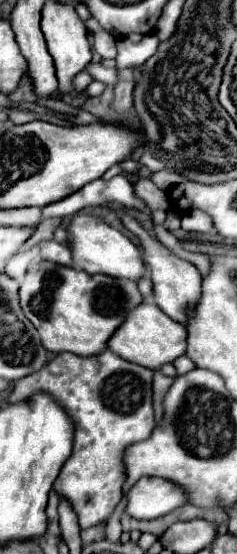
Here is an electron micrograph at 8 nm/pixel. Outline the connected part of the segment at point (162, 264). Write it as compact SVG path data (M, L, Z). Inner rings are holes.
M118 211L116 215L122 219L124 227L126 227L128 231L132 231L132 233L140 239L142 253L144 253L144 263L150 267L150 279L152 279L152 283L154 283L154 293L152 293L154 303L156 303L166 315L170 315L174 321L180 321L182 325L186 325L186 323L188 323L186 307L192 305L192 303L196 301L196 297L200 297L200 285L202 285L202 275L200 275L200 271L198 271L192 263L188 263L188 261L176 257L176 255L174 255L170 249L166 249L158 239L154 239L154 237L140 225L138 219L134 219L132 215L122 213L122 211Z

